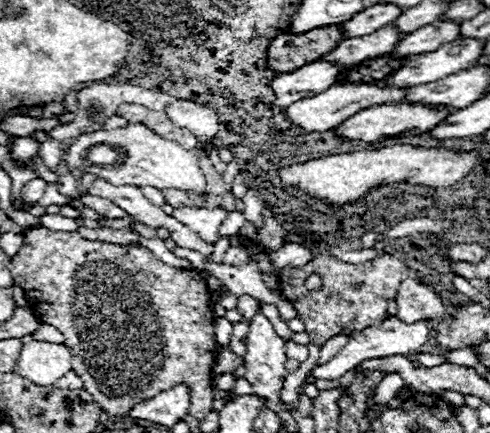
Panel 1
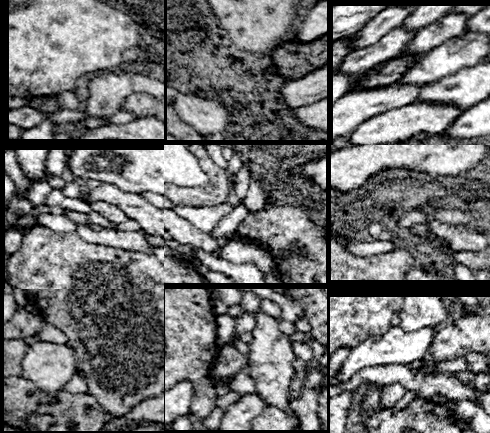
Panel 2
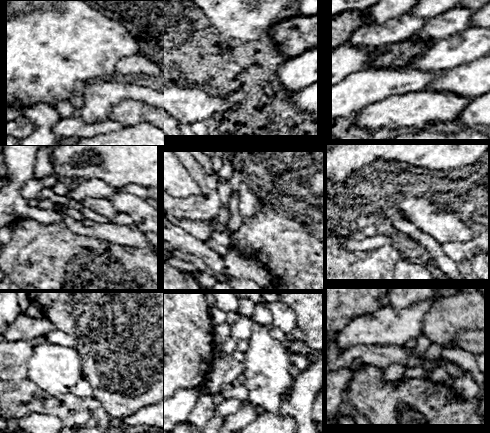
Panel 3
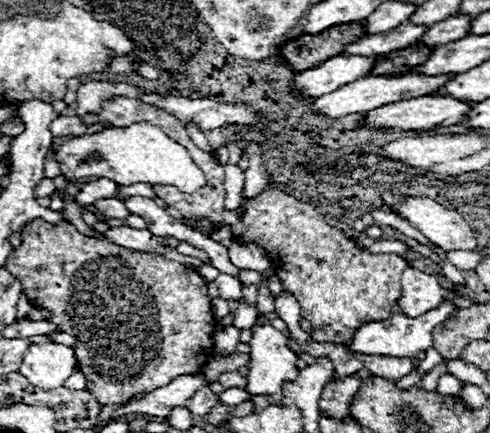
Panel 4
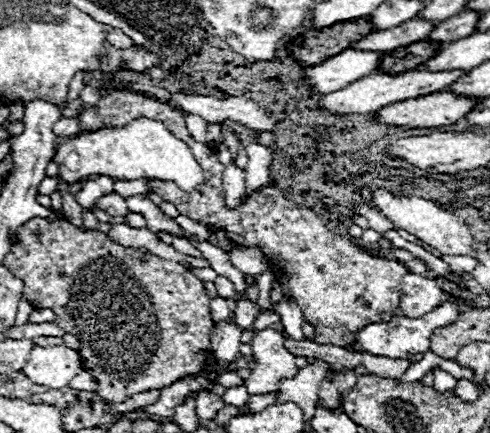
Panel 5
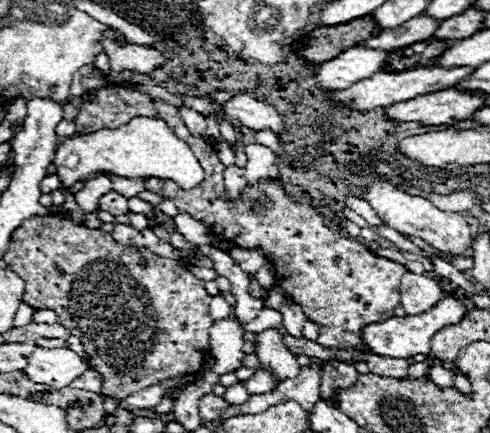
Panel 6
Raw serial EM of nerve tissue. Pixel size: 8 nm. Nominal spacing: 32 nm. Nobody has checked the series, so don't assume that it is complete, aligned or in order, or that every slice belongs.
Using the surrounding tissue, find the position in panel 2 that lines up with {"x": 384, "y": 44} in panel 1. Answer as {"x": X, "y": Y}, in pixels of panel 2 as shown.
{"x": 387, "y": 50}

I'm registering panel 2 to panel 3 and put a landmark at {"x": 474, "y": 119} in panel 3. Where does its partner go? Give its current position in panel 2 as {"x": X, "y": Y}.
{"x": 472, "y": 129}

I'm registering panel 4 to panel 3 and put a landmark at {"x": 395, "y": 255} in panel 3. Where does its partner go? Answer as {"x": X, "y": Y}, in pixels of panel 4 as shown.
{"x": 402, "y": 262}

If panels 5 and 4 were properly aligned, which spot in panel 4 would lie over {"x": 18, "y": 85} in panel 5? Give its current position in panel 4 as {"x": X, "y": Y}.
{"x": 16, "y": 83}

